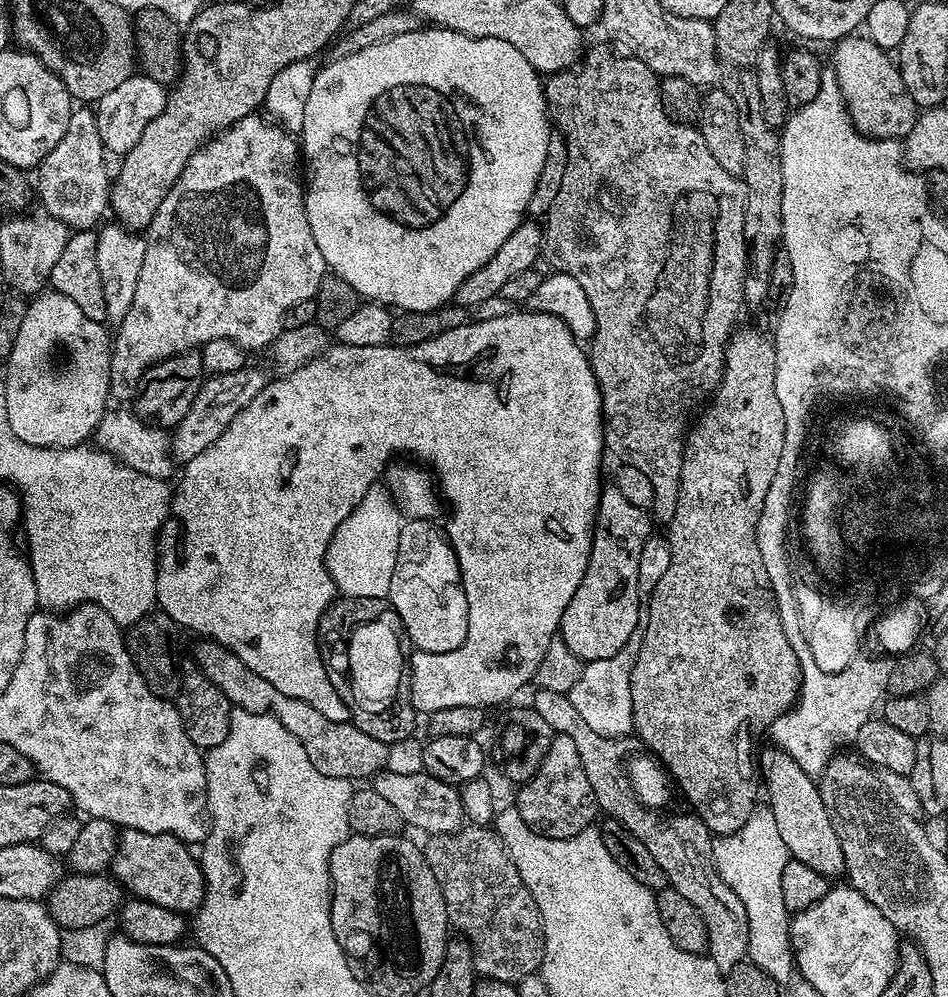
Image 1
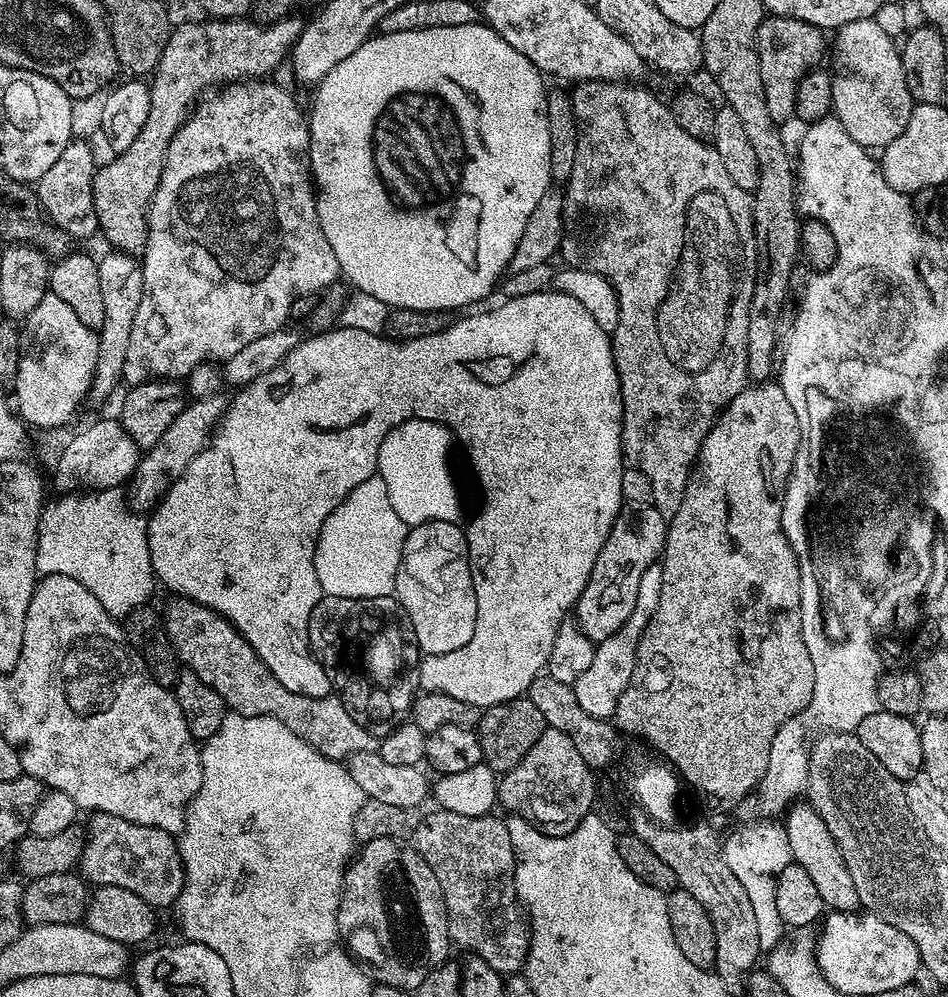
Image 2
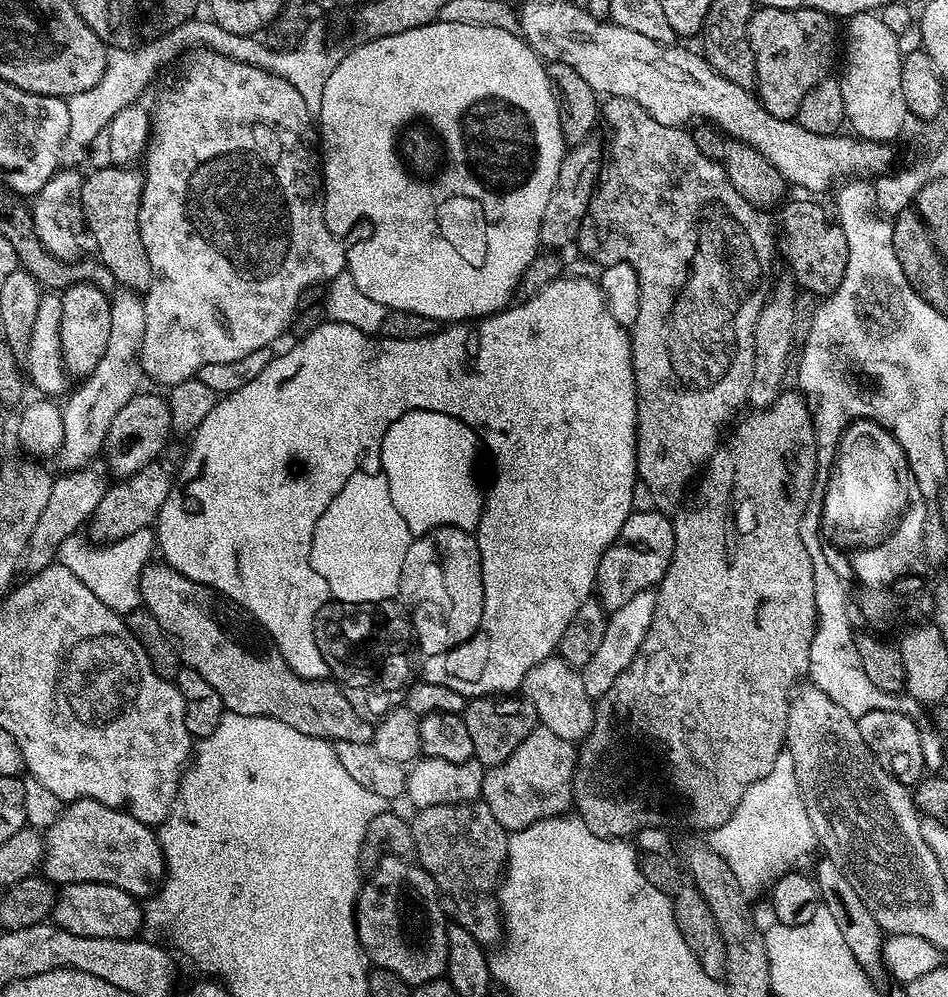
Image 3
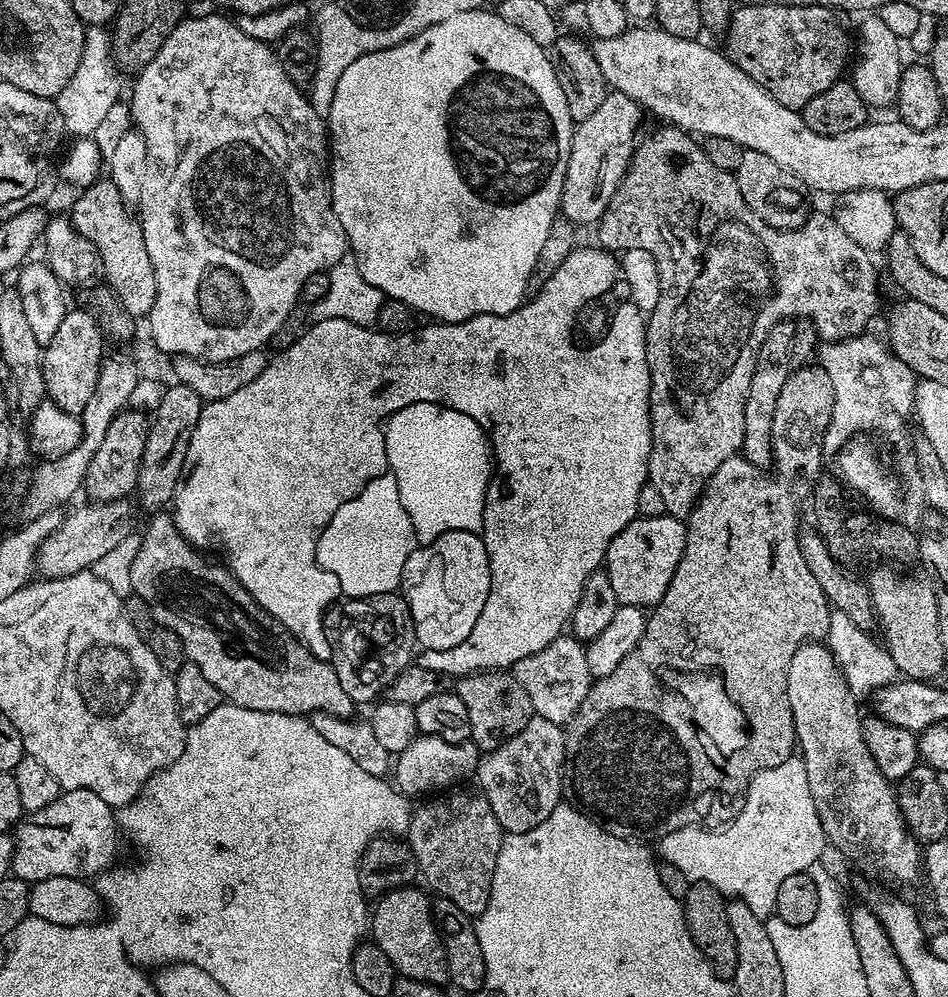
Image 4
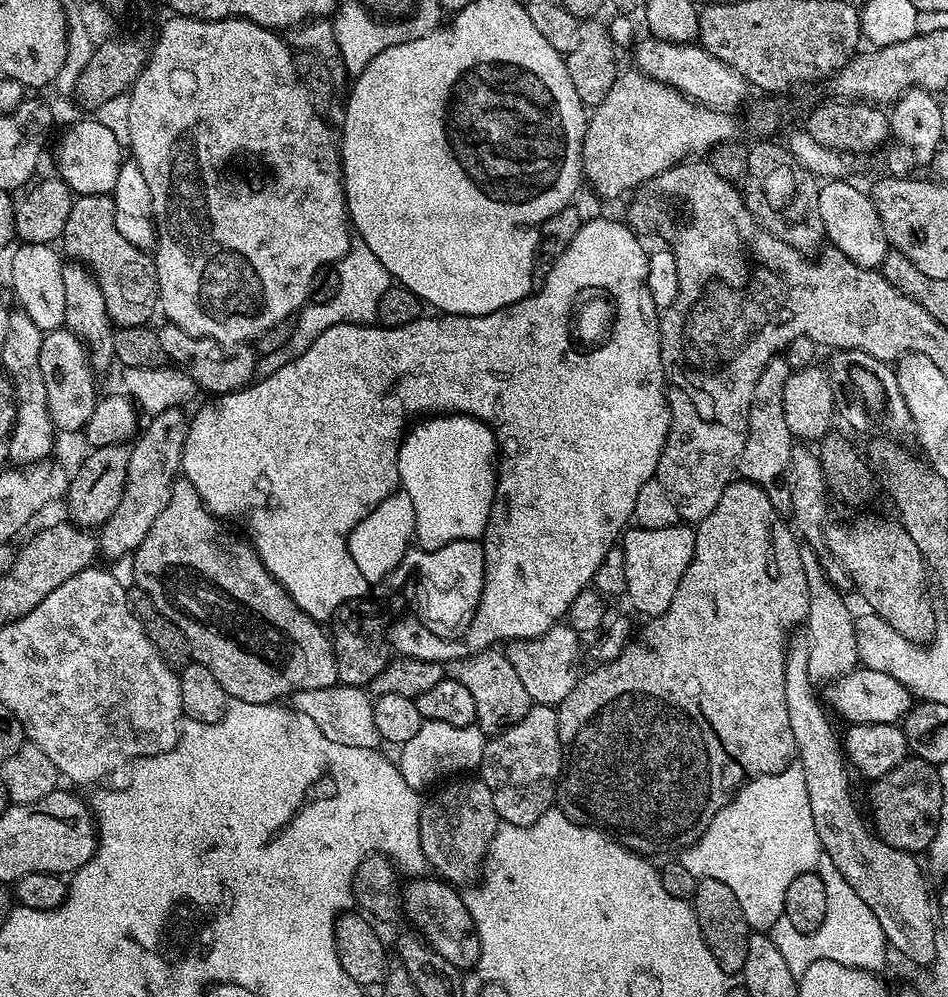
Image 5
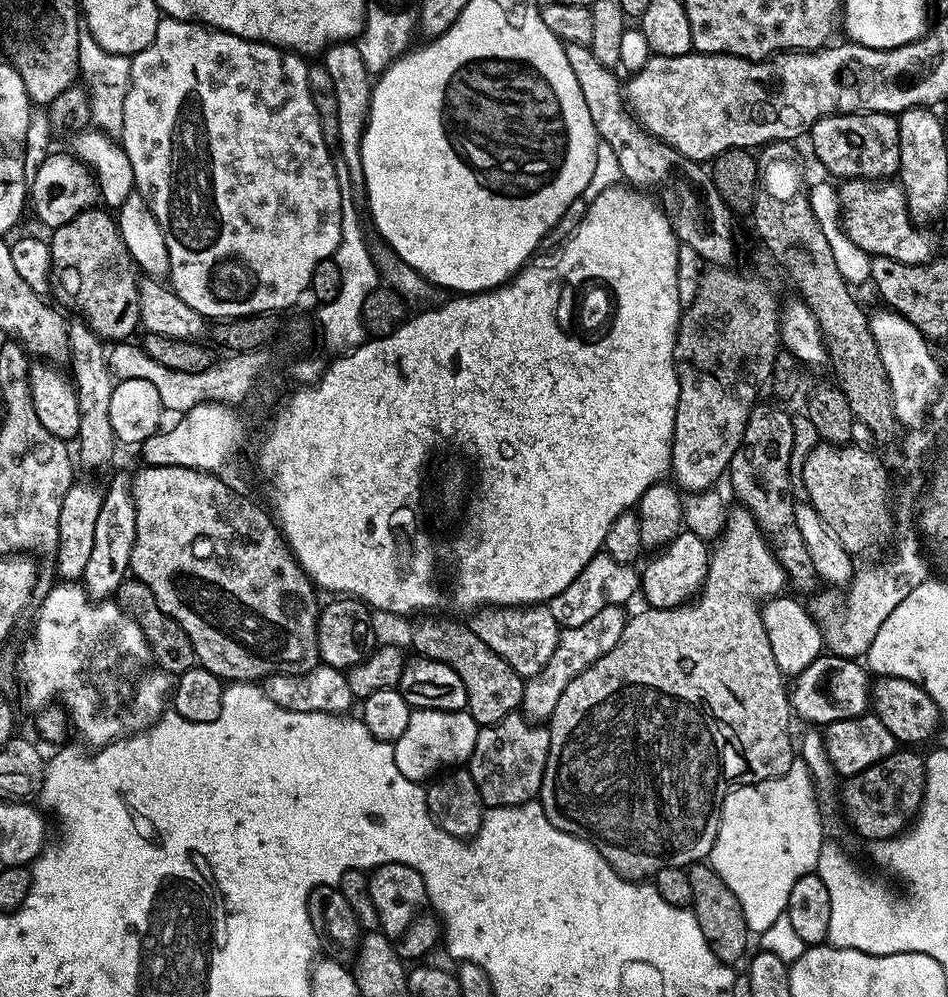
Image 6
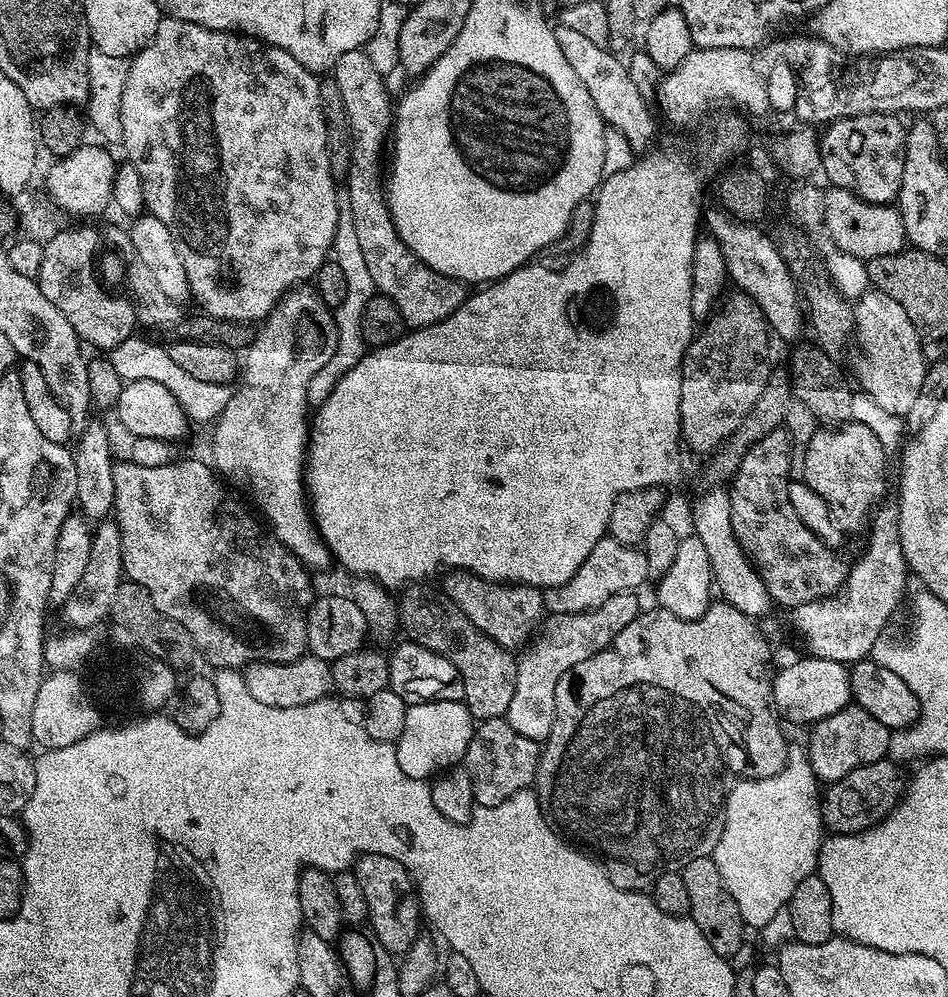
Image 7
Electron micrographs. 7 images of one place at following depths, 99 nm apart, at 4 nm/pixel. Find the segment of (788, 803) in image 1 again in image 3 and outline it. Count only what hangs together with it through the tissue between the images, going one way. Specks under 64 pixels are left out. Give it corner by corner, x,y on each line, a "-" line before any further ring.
820,858
820,861
817,862
814,879
820,891
822,907
830,910
830,914
834,914
834,922
838,922
838,930
842,934
846,946
850,946
850,954
854,954
860,969
870,978
877,978
876,976
880,975
883,977
886,972
884,966
886,933
883,928
878,926
874,914
870,914
866,902
862,902
862,898
858,898
858,890
854,890
854,886
850,886
846,874
842,874
840,867
827,858

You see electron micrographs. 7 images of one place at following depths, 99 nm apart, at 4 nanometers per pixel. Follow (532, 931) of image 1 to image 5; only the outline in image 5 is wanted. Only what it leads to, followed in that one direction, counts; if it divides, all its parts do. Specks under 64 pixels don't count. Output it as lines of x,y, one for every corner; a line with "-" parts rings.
456,778
437,787
437,792
425,804
423,801
419,805
416,818
416,834
420,838
425,861
436,871
433,873
439,879
452,886
473,883
472,875
480,859
483,861
487,857
488,846
498,827
498,817
484,783
479,778
460,779
464,778

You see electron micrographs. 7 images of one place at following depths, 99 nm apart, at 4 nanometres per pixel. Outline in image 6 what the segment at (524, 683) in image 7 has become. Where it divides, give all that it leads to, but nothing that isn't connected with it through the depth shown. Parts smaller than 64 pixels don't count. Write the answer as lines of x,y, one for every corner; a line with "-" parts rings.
619,605
604,607
581,627
566,628
561,631
559,645
550,656
550,662
538,676
531,677
523,685
521,705
529,717
536,720
549,719
557,708
563,690
573,678
618,644
619,639
622,638
622,630
627,624
627,615
623,612

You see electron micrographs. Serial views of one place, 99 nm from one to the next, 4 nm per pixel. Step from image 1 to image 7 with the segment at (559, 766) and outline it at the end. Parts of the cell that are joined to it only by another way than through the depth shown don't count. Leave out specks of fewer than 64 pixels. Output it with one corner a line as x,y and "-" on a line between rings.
504,718
481,720
475,725
475,731
469,740
468,749
462,761
463,767
468,770
468,777
472,783
472,799
479,807
493,808
502,802
512,799
514,794
533,787
536,778
536,767
540,764
541,745
518,734
514,727

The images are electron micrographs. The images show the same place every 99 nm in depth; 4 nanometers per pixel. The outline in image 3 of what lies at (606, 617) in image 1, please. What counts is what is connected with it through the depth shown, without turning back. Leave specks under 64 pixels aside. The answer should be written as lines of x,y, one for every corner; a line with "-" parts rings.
633,511
626,518
616,541
602,554
596,575
595,595
609,613
626,606
639,592
655,589
670,566
674,554
674,526
663,512

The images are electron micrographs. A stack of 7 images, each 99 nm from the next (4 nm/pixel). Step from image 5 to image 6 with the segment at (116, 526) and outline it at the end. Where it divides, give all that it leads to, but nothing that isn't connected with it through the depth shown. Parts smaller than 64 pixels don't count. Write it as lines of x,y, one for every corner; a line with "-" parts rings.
120,472
104,489
104,501
95,523
94,546
91,557
81,576
81,583
93,599
107,599
115,595
118,586
126,579
132,561
136,537
136,506
132,497
132,483
127,474

